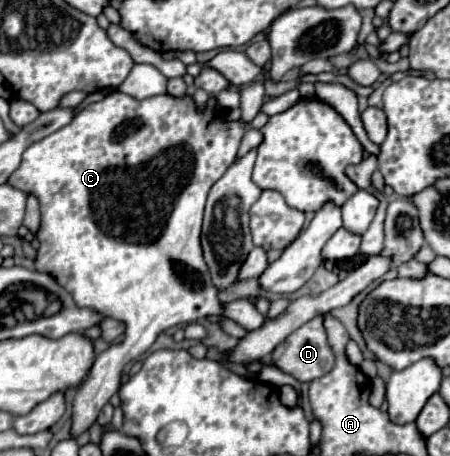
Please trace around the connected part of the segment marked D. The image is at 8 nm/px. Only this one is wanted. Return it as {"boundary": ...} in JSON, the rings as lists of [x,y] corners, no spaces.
{"boundary":[[[317,315],[315,319],[307,321],[303,327],[295,329],[283,343],[279,343],[273,349],[271,357],[273,357],[273,365],[277,369],[281,369],[283,373],[293,375],[301,383],[309,383],[309,381],[313,381],[317,377],[323,377],[325,373],[329,373],[333,369],[335,357],[333,357],[333,351],[331,351],[331,347],[327,343],[327,333],[325,333],[325,327],[323,327],[323,317]]]}

